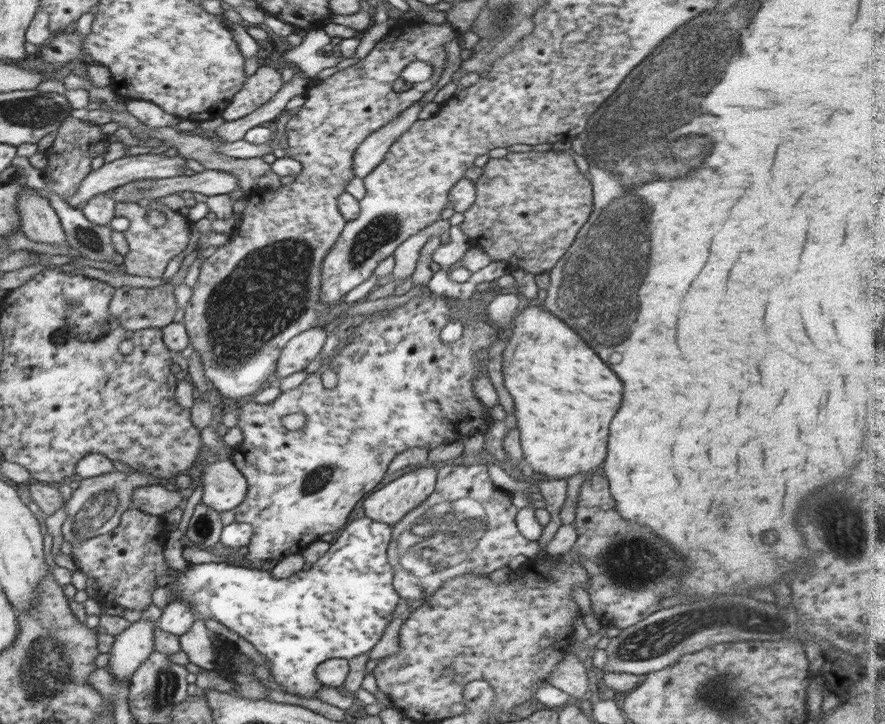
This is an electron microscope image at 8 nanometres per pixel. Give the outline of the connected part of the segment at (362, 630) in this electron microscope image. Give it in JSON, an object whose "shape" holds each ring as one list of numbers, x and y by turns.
{"shape":[[366,516,364,518,356,519,340,531,342,533,340,534,340,538,338,538,336,542,331,543,330,548,308,571,302,570,286,579,274,578,270,574,270,571,264,571,263,568,254,569,252,567,241,567,214,562,193,565,190,563,187,565,186,570,180,573,180,577,178,577,176,583,168,585,176,586,176,599,173,601,186,601,187,605,195,612,196,620,200,619,204,621,206,618,214,618,214,620,217,620,224,624,224,626,230,628,232,632,236,632,238,636,242,636,242,638,250,642,252,646,255,646,256,650,263,654,266,657,266,660,268,660,267,669,273,674,275,678,274,681,284,686,284,692,308,698,318,692,319,688,322,686,319,669,320,665,325,660,332,658,352,659,355,656,369,653,380,638,382,638,386,626,388,626,389,622,393,619,394,610,396,610,396,606,398,606,401,596,393,587,393,569,387,559,387,548,392,539,392,528,393,526,390,524,372,521,372,519]]}

